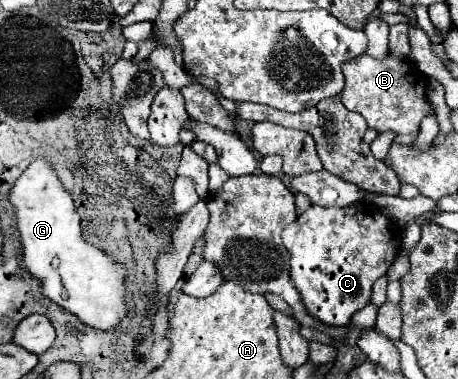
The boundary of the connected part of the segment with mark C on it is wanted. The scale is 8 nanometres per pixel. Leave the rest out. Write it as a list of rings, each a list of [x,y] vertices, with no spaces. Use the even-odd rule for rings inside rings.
[[[354,204],[348,208],[324,208],[324,206],[310,206],[304,214],[300,214],[284,232],[282,232],[284,246],[290,252],[290,276],[292,284],[302,294],[302,302],[314,318],[328,326],[348,326],[354,312],[364,308],[370,300],[372,284],[386,276],[386,270],[394,262],[400,252],[398,232],[394,222],[390,222],[376,206],[368,204]]]

